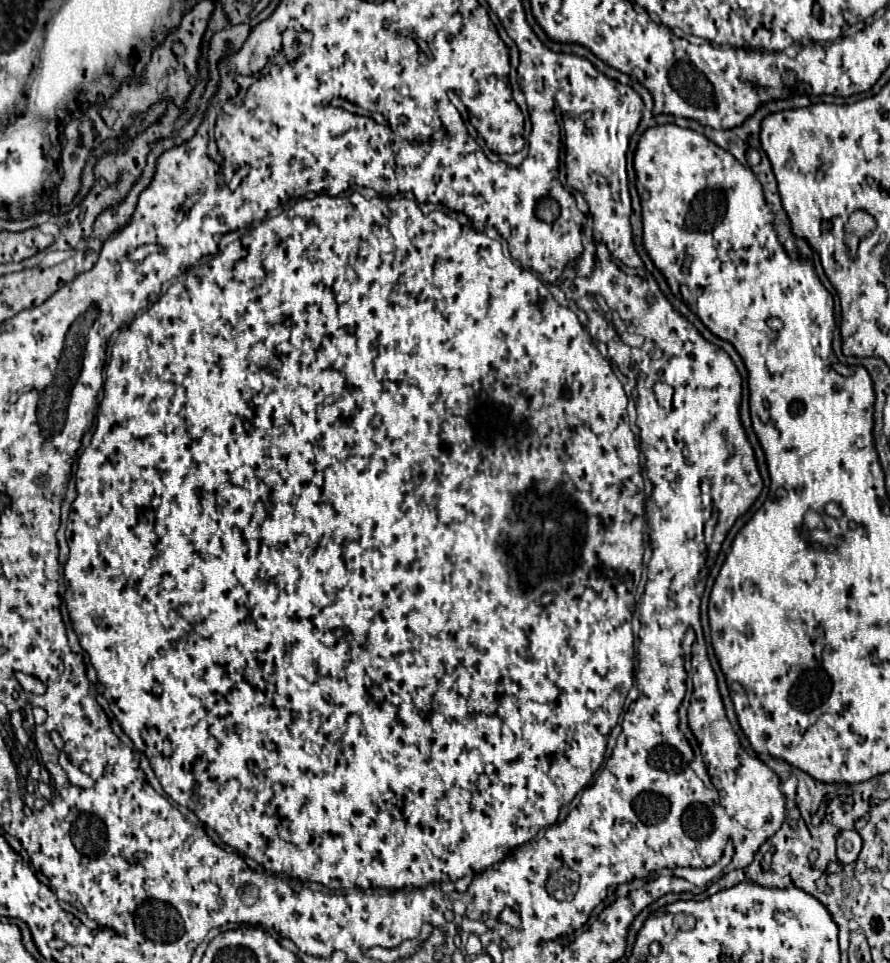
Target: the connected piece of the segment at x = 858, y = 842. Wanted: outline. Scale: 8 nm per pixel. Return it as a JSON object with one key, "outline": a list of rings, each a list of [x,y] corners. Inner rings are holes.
{"outline":[[[854,830],[840,832],[840,836],[838,836],[838,852],[836,852],[838,862],[852,864],[858,858],[860,848],[862,848],[862,838],[858,836],[858,832],[854,832]]]}

